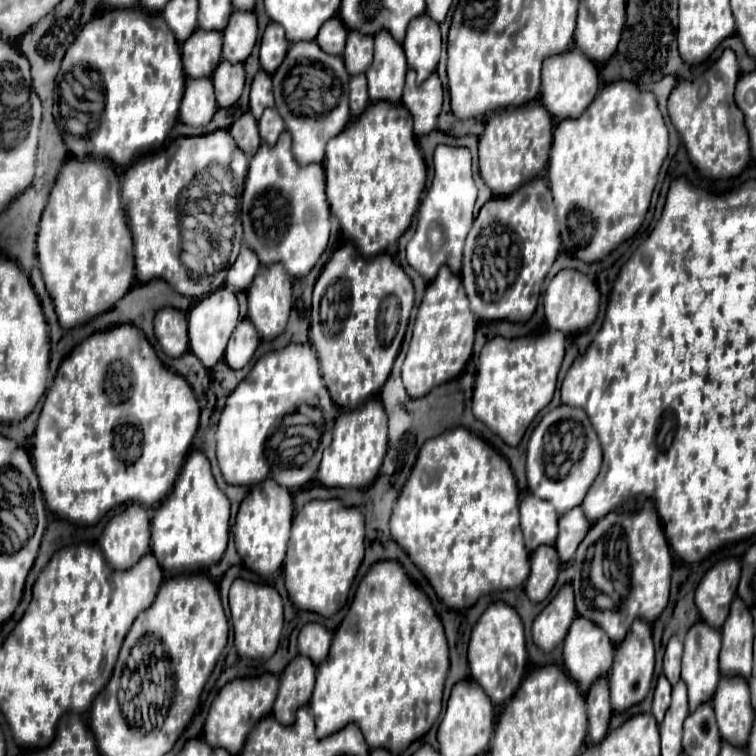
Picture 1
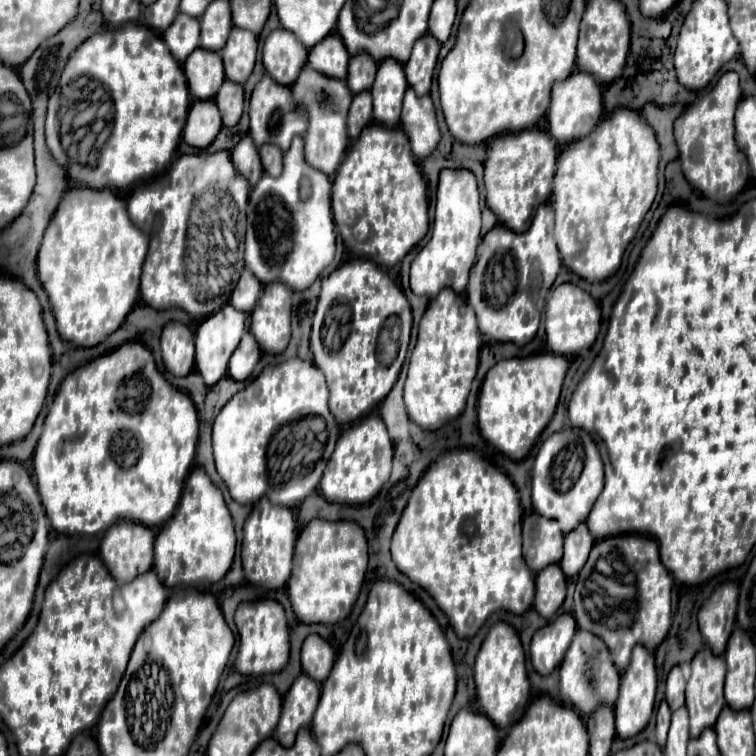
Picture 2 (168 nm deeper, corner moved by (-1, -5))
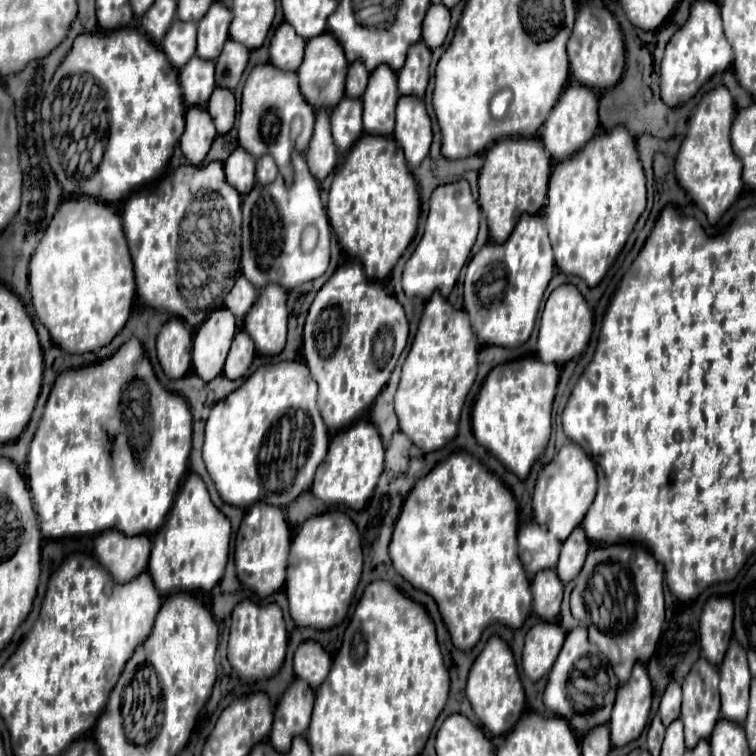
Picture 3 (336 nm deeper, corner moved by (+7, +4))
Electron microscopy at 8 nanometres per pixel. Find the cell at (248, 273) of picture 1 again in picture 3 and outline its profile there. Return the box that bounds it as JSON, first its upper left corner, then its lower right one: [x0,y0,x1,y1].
[224,275,256,327]

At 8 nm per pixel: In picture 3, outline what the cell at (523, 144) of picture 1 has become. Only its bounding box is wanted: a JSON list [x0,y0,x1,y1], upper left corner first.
[478,139,552,243]

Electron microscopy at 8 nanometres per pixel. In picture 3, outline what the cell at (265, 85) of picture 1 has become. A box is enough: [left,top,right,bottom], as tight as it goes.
[238,65,314,187]

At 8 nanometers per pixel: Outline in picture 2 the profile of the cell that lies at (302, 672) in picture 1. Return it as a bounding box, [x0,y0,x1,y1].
[274,674,320,748]

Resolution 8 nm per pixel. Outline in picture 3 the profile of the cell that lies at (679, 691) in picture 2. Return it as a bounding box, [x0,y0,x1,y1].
[660,683,682,727]

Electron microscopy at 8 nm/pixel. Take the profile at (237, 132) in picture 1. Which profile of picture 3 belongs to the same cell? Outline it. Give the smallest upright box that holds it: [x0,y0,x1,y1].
[224,147,256,195]

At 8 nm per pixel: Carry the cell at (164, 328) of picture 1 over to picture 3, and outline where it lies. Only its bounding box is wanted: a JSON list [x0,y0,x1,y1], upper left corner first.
[156,319,192,379]

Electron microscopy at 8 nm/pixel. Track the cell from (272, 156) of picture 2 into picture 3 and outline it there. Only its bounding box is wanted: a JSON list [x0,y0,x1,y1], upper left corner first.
[256,155,278,183]

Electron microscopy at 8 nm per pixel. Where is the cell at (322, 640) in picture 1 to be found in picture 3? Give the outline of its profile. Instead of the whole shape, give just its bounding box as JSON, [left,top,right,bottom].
[294,641,332,689]

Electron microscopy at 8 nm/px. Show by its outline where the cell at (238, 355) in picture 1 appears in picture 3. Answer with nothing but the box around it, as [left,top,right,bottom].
[224,331,254,379]

